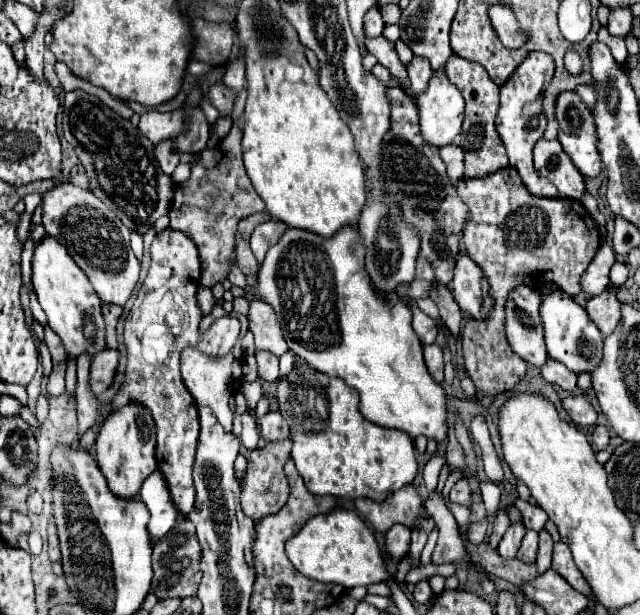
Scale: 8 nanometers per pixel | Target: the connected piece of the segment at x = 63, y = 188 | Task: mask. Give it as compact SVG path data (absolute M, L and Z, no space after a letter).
M59 183L43 195L43 227L67 247L75 263L85 271L103 303L125 305L139 279L139 261L129 245L129 229L89 189Z

